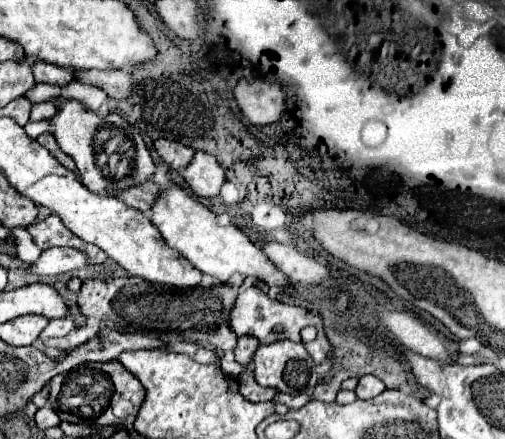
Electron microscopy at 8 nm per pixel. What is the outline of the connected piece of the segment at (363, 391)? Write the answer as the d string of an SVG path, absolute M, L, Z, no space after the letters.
M372 374L362 376L362 378L360 378L360 382L358 382L358 386L356 386L356 394L358 394L358 398L360 398L360 400L374 398L374 396L378 396L378 394L380 394L380 392L384 392L384 390L386 390L384 382L382 382L380 378L372 376Z

